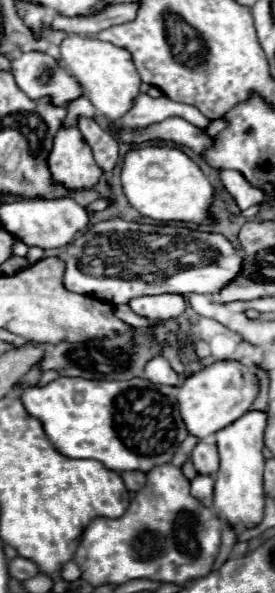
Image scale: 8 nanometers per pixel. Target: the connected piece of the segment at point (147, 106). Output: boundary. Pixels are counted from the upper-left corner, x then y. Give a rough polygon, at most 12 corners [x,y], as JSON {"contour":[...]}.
{"contour":[[146,93],[120,117],[124,129],[188,119],[204,130],[209,120],[196,107]]}

